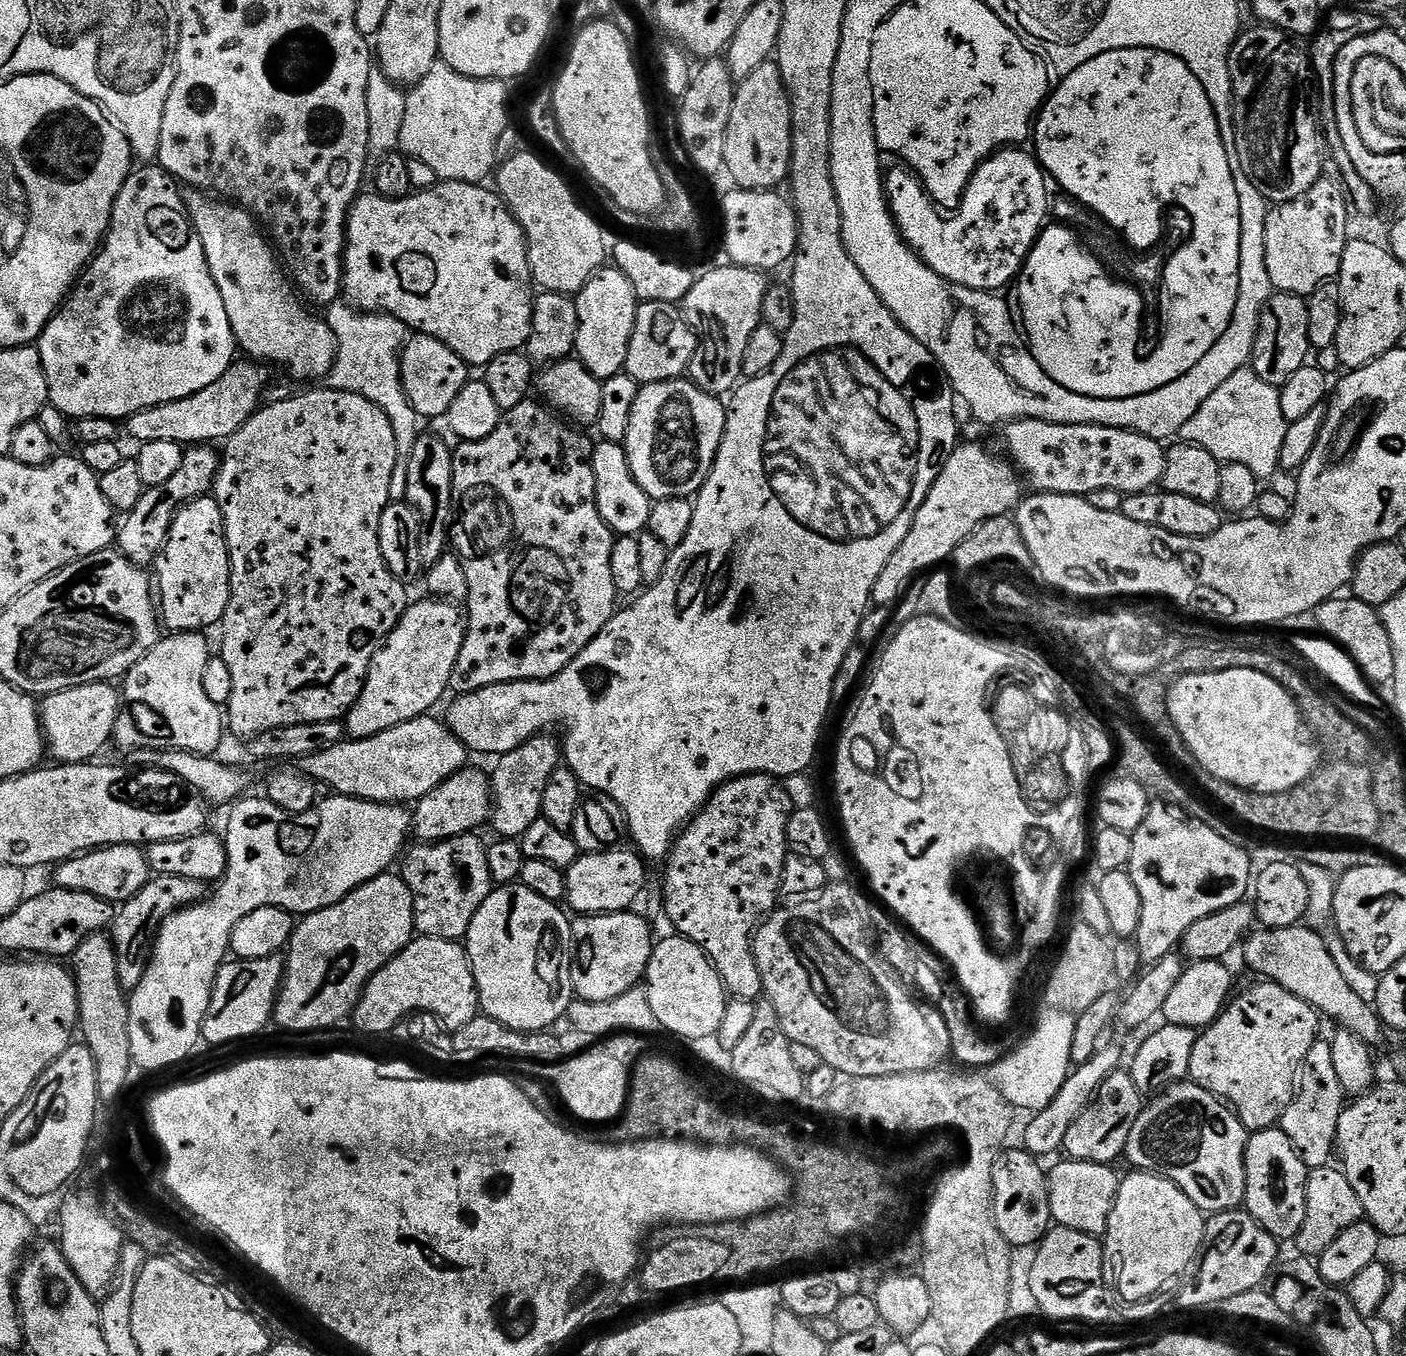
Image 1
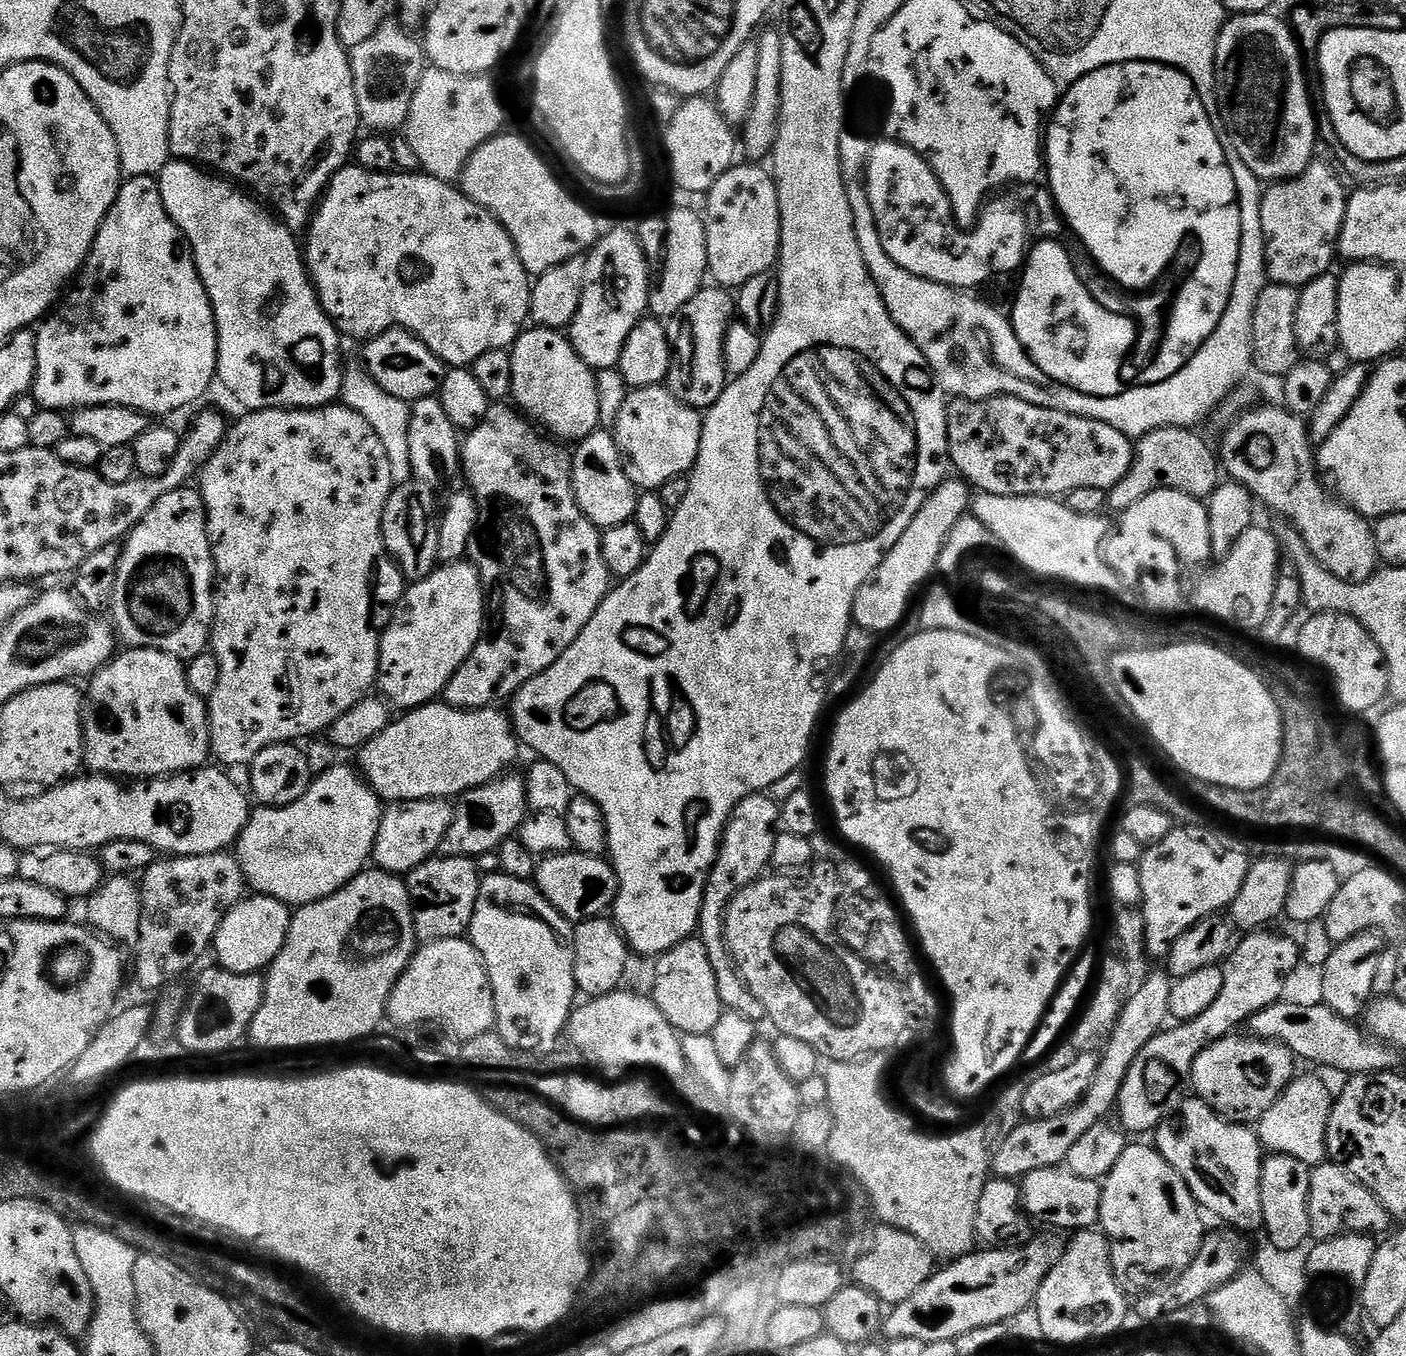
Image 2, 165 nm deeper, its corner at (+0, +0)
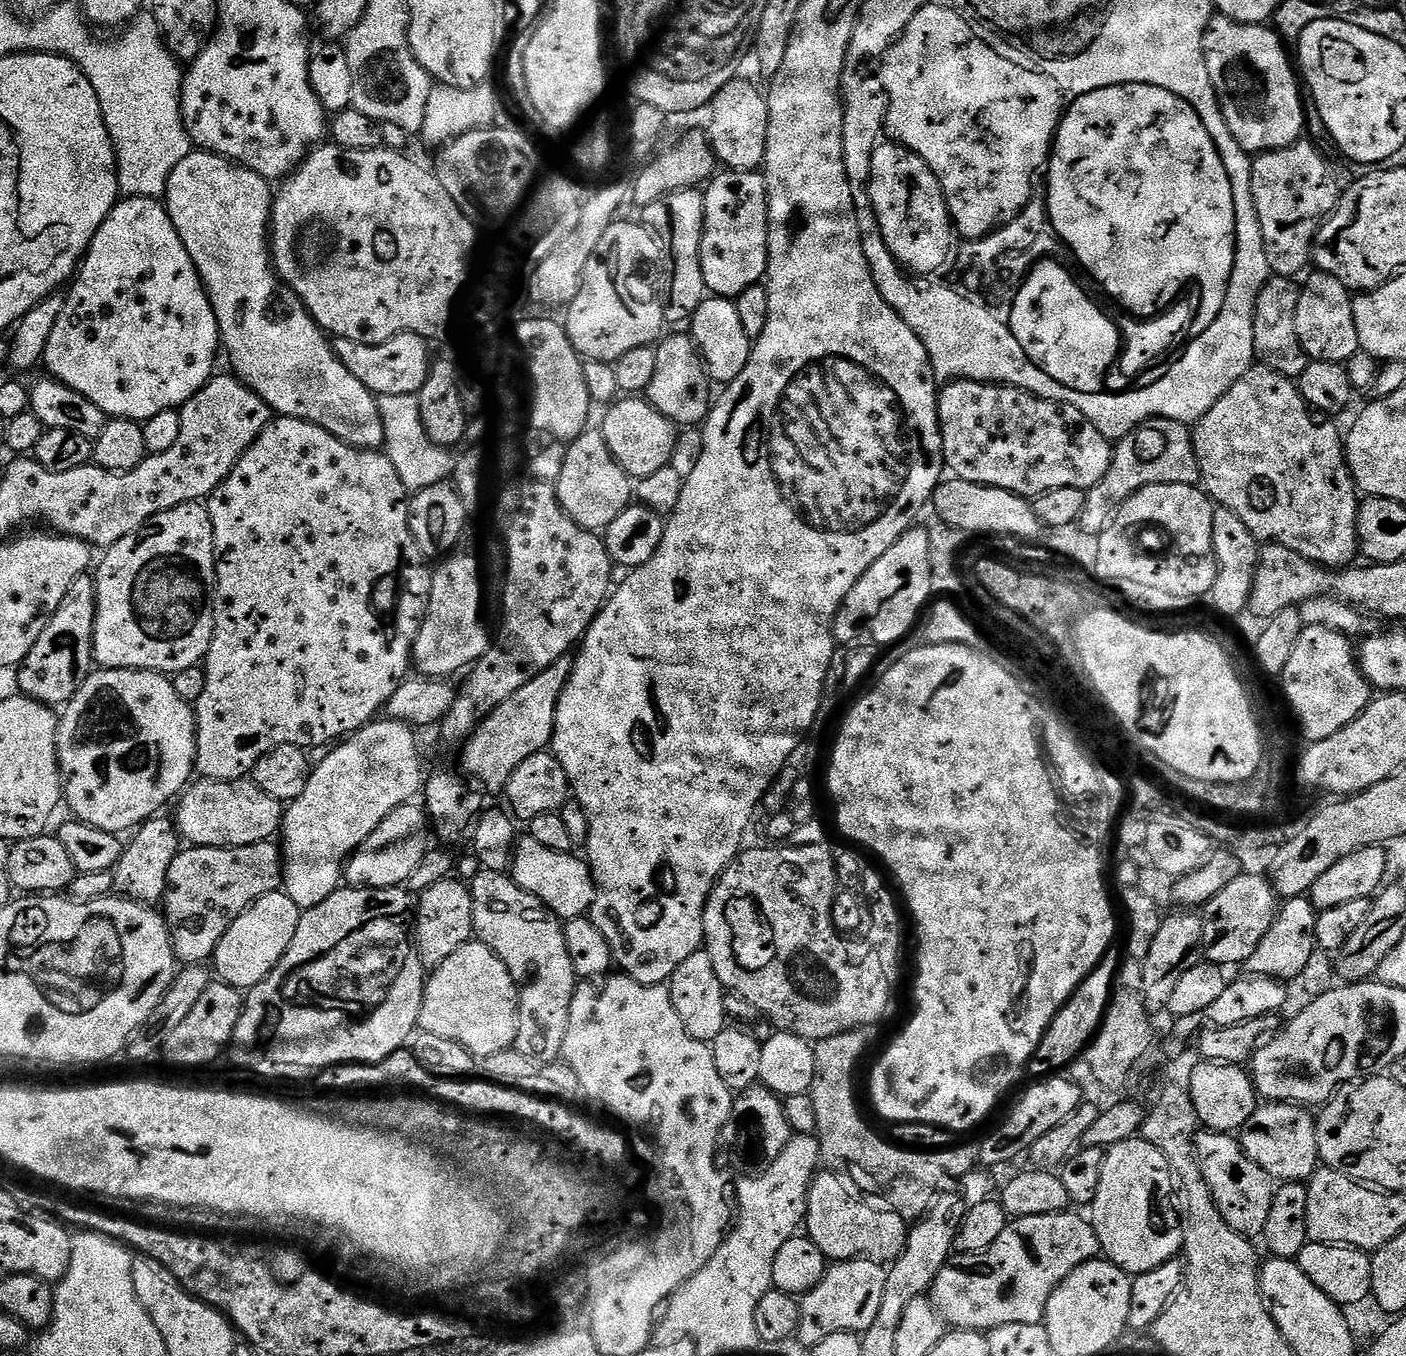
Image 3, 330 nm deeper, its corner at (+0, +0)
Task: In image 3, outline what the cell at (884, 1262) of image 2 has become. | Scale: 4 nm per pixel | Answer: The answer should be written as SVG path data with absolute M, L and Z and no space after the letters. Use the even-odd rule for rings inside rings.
M821 1171L808 1188L808 1212L804 1216L808 1239L832 1262L861 1258L877 1262L896 1260L906 1246L909 1221L903 1220L897 1212L875 1208L872 1204L875 1203L853 1194L837 1173Z

